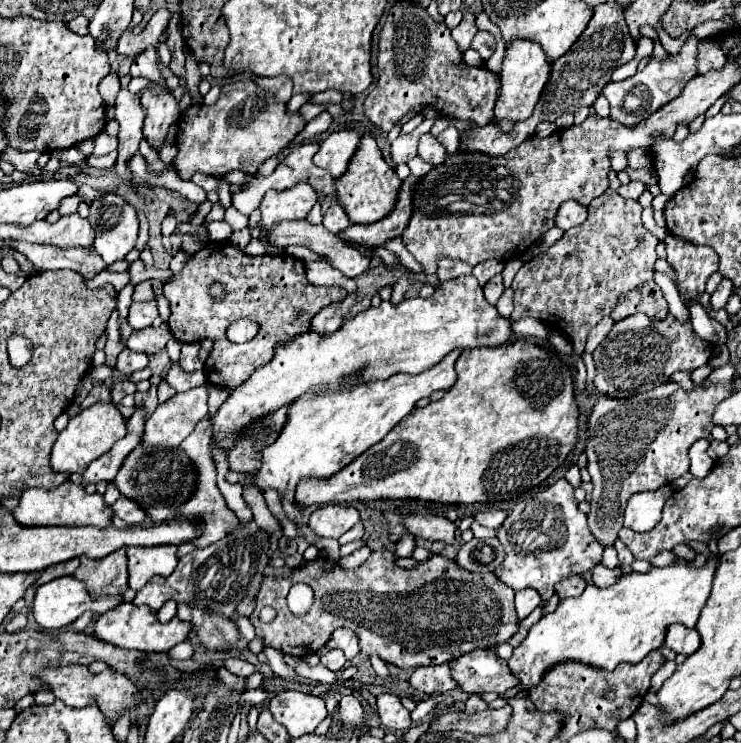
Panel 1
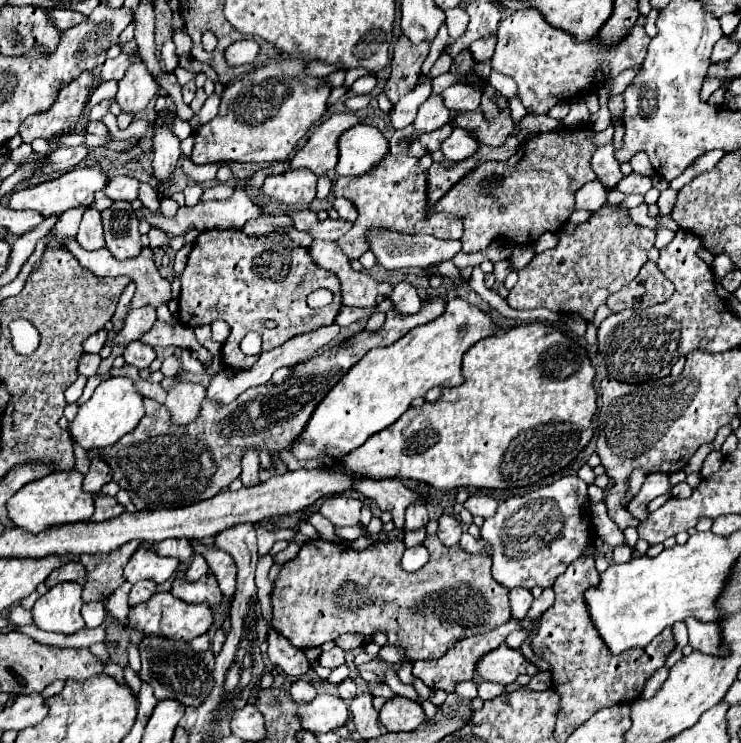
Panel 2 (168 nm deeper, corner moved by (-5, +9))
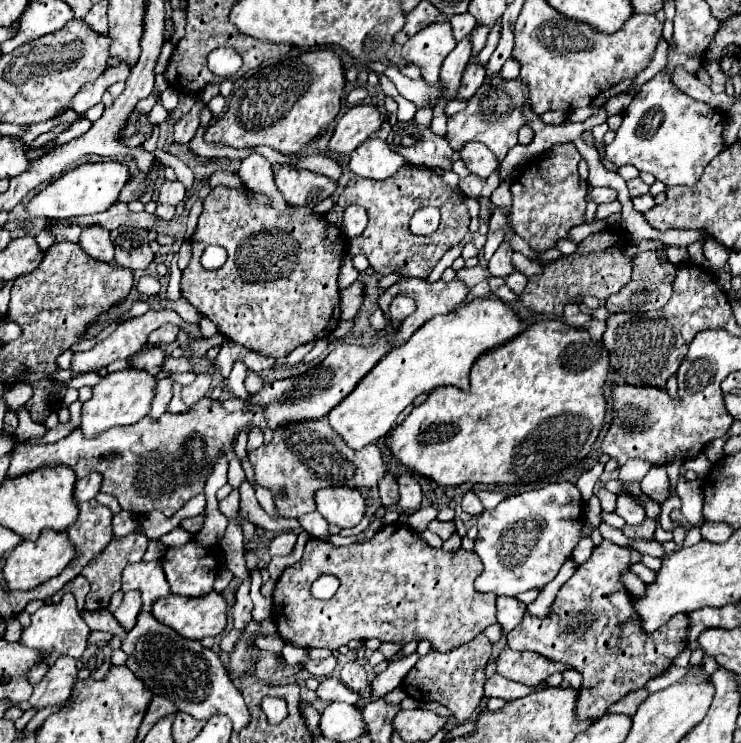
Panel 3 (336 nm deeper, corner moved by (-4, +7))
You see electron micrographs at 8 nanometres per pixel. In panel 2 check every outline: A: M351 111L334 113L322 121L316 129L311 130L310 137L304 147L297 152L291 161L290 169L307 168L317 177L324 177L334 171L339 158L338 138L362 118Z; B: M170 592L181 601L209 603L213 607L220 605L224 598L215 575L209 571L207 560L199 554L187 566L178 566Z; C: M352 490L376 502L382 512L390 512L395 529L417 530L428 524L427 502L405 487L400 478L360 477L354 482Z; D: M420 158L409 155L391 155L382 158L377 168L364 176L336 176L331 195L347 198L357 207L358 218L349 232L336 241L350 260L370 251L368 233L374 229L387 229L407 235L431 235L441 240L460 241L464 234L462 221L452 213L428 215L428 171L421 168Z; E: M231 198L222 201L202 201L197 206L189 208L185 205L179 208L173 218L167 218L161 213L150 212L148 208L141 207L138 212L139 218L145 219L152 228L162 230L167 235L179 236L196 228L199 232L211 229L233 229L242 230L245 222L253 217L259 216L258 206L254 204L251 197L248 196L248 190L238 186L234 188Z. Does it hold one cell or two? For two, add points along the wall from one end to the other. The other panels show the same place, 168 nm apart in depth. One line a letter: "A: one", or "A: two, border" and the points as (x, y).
A: one
B: two, border (186, 566), (184, 574), (190, 581), (197, 579), (207, 571), (209, 572)
C: two, border (420, 500), (414, 501), (404, 511), (404, 529)
D: one
E: one

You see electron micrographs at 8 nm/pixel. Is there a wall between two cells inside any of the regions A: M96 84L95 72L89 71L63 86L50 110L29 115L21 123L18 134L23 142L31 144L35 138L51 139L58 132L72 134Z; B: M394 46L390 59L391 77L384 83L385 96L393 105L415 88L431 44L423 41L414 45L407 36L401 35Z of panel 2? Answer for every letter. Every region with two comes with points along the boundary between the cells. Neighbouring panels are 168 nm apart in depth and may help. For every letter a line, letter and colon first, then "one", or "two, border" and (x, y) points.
A: one
B: one

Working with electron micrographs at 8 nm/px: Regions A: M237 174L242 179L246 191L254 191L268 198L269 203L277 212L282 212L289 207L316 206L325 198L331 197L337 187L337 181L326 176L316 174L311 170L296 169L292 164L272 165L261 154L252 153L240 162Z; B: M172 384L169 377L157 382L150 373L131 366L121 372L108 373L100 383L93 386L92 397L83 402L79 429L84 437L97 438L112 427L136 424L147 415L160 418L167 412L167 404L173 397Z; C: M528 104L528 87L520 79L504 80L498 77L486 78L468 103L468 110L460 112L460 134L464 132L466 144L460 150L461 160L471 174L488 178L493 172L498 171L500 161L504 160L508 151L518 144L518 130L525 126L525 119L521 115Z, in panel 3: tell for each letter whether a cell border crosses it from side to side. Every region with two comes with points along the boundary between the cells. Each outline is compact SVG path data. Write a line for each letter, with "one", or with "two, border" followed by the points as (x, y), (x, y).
A: two, border (273, 166), (271, 168), (273, 182), (283, 195), (285, 201), (290, 205)
B: two, border (156, 381), (148, 409), (149, 414)
C: two, border (466, 142), (475, 140), (483, 143), (499, 161)

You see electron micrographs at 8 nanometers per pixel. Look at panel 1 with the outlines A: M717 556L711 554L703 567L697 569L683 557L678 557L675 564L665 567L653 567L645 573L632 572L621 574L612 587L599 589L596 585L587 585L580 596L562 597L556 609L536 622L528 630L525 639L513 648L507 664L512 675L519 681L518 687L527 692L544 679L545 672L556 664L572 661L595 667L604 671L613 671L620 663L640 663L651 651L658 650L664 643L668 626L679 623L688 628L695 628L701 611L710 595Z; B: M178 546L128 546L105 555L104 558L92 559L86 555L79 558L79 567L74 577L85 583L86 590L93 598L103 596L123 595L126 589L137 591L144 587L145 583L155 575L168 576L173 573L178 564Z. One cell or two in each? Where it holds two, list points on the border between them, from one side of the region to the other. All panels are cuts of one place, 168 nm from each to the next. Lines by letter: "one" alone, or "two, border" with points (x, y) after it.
A: one
B: two, border (125, 548), (126, 568), (128, 587)

